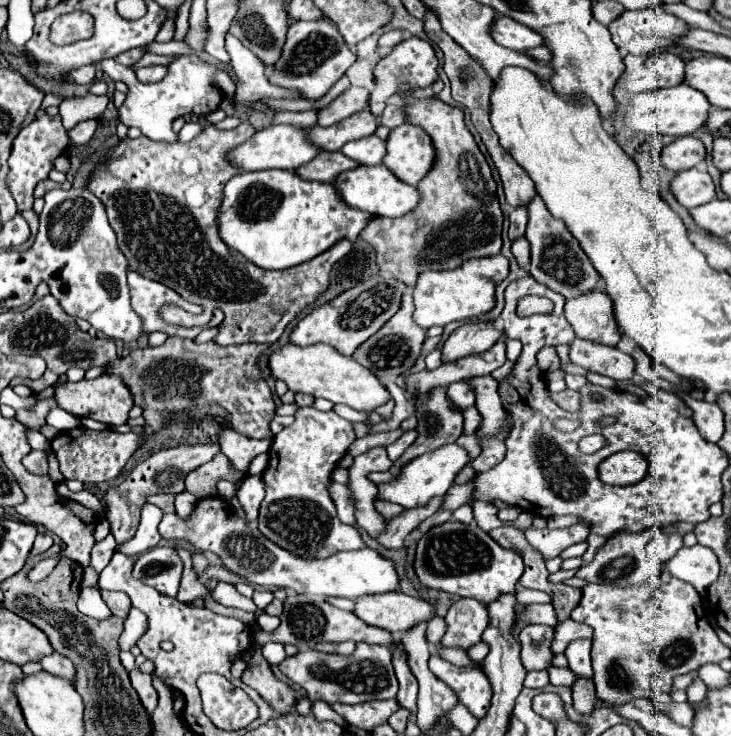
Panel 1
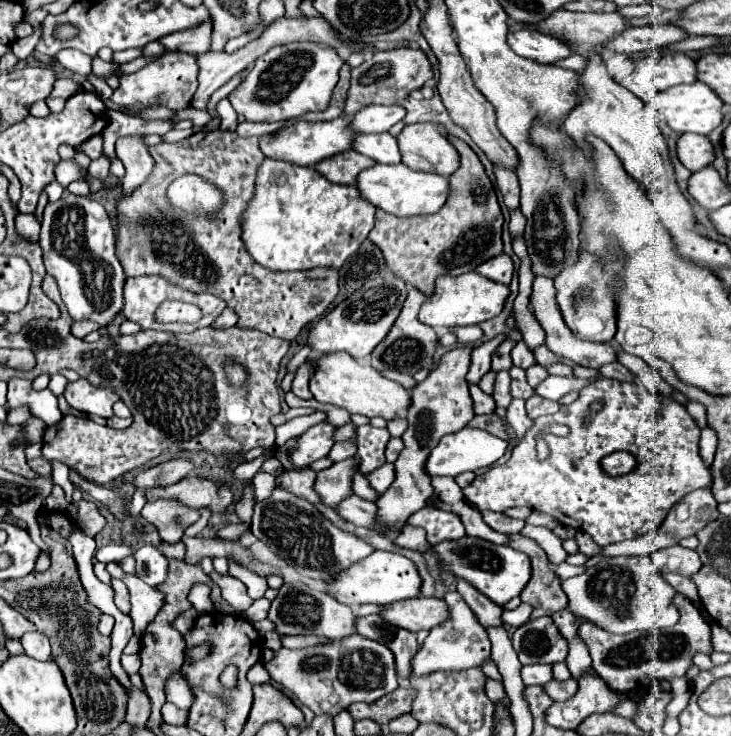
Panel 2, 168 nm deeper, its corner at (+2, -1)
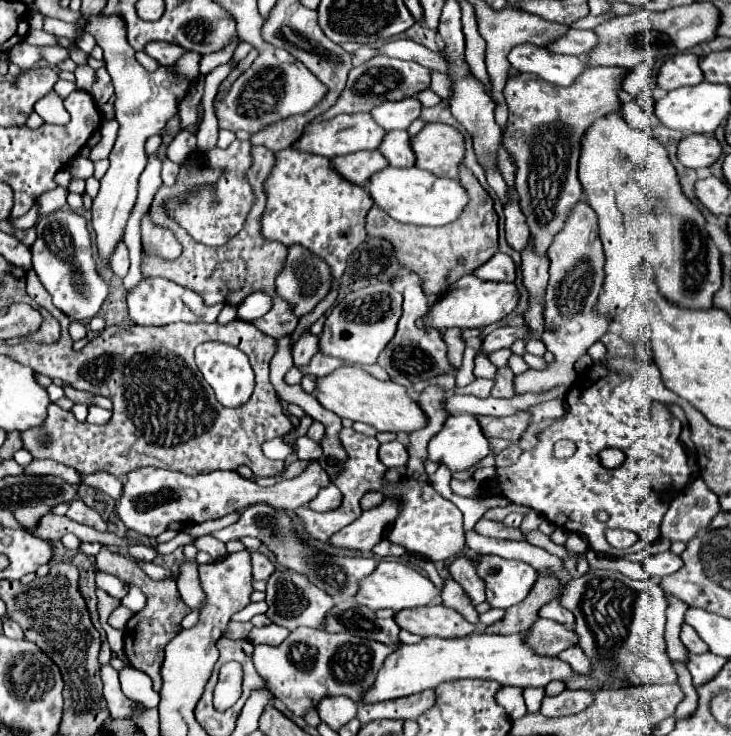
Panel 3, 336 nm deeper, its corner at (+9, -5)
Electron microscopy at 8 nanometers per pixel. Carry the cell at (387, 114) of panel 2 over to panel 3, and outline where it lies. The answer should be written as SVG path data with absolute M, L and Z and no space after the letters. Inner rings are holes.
M406 97L400 101L386 101L372 109L372 117L382 125L386 131L394 129L408 129L412 121L420 117L422 103L414 97Z

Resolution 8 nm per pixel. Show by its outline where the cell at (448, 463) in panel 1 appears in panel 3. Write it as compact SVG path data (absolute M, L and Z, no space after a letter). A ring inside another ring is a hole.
M450 415L428 443L428 459L464 471L490 453L488 439L474 415Z

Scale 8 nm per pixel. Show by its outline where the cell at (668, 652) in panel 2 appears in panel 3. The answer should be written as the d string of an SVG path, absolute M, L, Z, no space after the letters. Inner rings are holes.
M576 645L574 649L566 649L564 653L558 655L562 661L566 661L574 673L580 673L580 675L586 675L590 673L590 661L588 657L582 653L582 649Z

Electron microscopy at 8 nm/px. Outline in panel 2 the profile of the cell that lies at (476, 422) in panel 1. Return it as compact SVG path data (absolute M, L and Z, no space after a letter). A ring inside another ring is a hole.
M477 385L469 387L471 391L471 399L473 399L473 413L475 415L489 415L495 411L495 401L491 395L481 393L481 389Z

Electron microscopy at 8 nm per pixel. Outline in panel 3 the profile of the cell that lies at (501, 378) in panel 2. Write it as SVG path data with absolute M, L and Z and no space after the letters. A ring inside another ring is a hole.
M474 379L470 385L466 385L462 389L454 389L454 391L456 393L470 393L476 397L488 397L492 387L494 387L494 381L490 381L490 379Z

